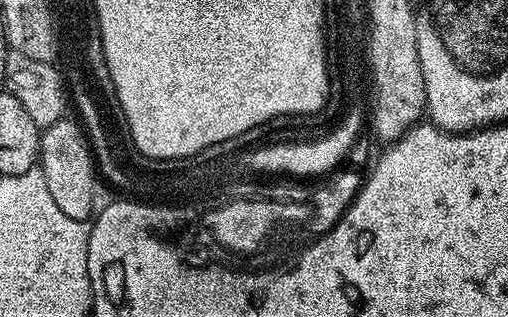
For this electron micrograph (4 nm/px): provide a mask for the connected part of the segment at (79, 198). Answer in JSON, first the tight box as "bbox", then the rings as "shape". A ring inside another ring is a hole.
{"bbox":[39,117,97,222],"shape":[[[69,117],[61,118],[42,130],[40,134],[39,166],[45,173],[45,183],[49,188],[51,203],[57,205],[57,209],[60,209],[65,216],[73,220],[88,222],[95,211],[93,203],[95,201],[95,175],[97,179],[97,173],[86,134],[76,120],[73,122],[70,119]]]}

